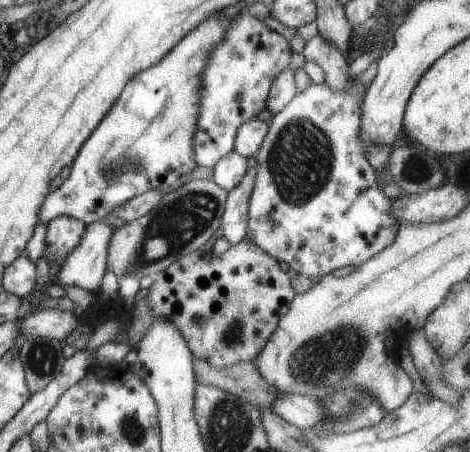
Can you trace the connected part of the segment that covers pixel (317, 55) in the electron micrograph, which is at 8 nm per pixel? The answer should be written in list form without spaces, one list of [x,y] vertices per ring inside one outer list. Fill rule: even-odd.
[[[319,34],[305,42],[301,54],[305,61],[315,62],[323,70],[324,84],[331,90],[343,92],[354,82],[347,72],[349,57],[327,40],[320,38]]]

